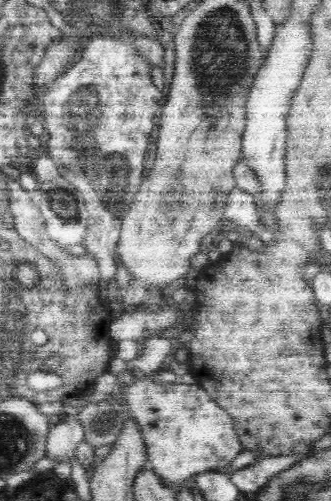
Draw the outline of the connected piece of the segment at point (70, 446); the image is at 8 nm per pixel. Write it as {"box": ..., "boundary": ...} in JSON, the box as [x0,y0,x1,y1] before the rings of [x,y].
{"box":[45,416,84,480],"boundary":[[[68,416],[61,421],[52,424],[47,435],[47,442],[45,443],[45,456],[48,459],[57,459],[57,463],[52,469],[52,473],[61,477],[62,480],[71,477],[72,463],[70,459],[75,457],[76,445],[83,440],[84,430],[81,423],[78,423],[77,416]]]}

